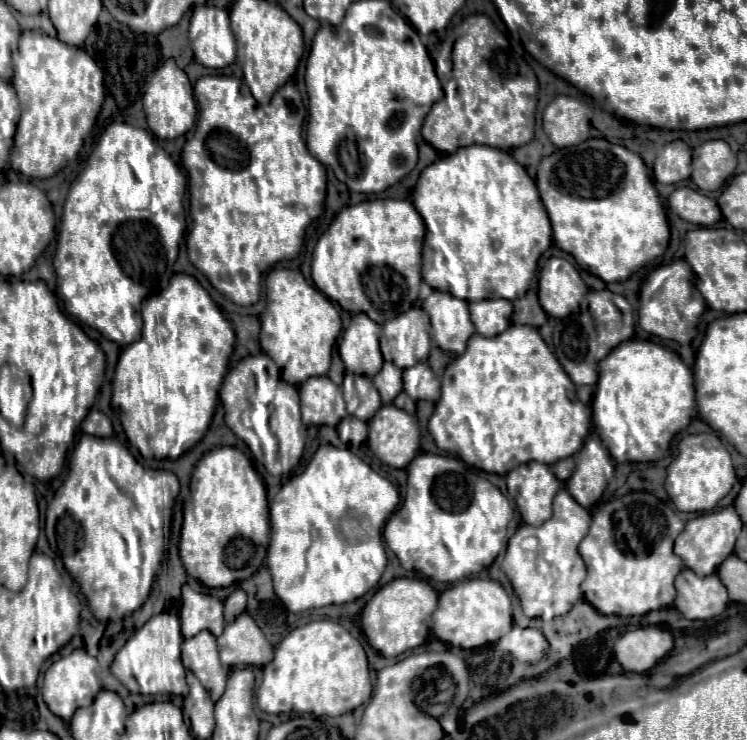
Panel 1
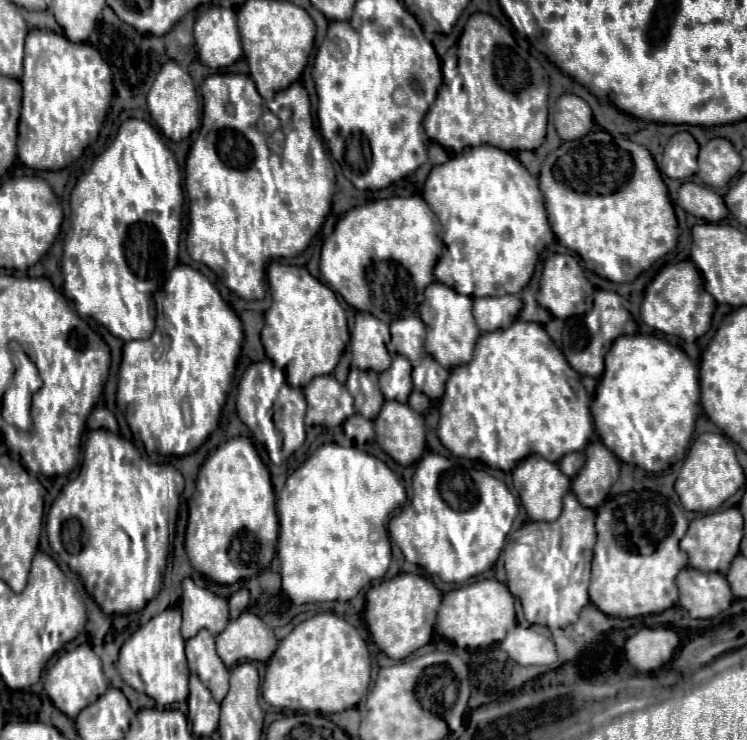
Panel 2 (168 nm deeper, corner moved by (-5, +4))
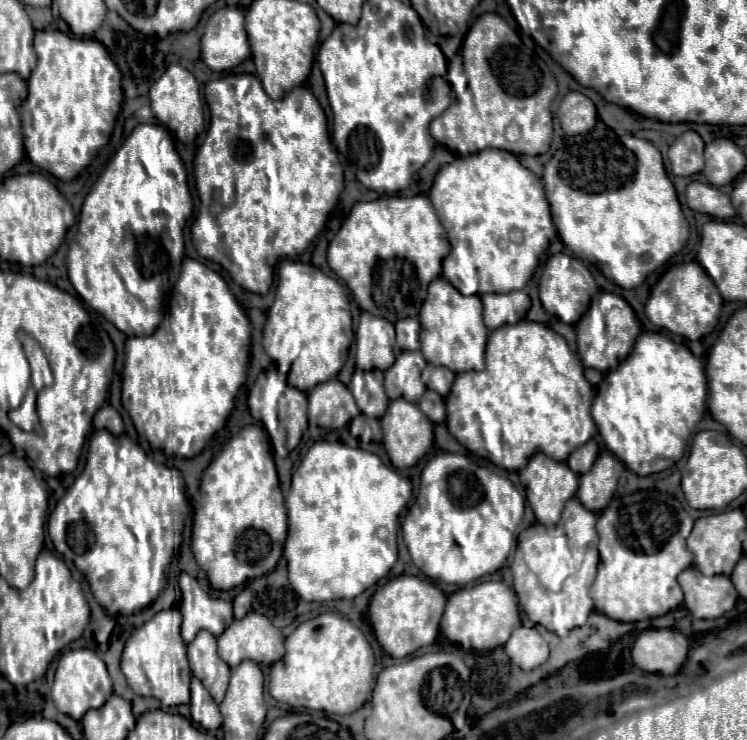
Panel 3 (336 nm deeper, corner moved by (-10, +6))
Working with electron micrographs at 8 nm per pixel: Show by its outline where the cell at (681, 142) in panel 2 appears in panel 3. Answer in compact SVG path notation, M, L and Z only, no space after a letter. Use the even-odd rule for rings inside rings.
M697 132L681 134L669 148L669 162L675 176L693 176L703 170L703 140Z

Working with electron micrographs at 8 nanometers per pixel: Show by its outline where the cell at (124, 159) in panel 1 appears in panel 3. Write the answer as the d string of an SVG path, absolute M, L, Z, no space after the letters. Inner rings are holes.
M139 124L107 164L105 172L85 196L75 242L69 246L69 280L81 300L113 322L127 336L153 334L161 322L163 272L179 272L184 257L183 228L191 217L193 204L183 162L171 134L161 124Z

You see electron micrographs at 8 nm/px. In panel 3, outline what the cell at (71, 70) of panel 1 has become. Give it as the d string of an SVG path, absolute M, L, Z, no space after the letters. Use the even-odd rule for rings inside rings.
M36 30L33 46L37 66L27 80L27 98L19 112L25 153L35 166L51 166L51 174L55 178L73 180L91 162L97 150L107 144L113 132L113 124L123 102L121 74L109 52L95 38L73 38L59 30Z

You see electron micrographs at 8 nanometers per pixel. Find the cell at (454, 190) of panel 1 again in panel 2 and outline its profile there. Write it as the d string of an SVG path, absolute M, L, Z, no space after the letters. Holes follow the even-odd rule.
M468 148L452 160L434 166L426 178L422 196L444 228L442 239L446 250L434 268L434 276L458 294L470 297L518 294L530 282L538 254L554 242L554 232L548 226L538 180L518 162L514 154L502 152L500 148Z

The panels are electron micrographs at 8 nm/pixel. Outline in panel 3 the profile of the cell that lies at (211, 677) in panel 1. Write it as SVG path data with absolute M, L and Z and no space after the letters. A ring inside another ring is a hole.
M201 630L197 638L189 644L187 658L193 676L203 682L217 704L223 702L231 670L217 654L217 638L209 630Z

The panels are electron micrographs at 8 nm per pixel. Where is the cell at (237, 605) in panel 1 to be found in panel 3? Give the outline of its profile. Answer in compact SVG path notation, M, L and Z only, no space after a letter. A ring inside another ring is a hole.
M243 588L243 590L237 594L237 598L235 598L235 602L233 602L233 606L235 606L235 618L237 618L237 620L243 618L247 612L251 612L251 600L253 600L253 592L251 592L249 588Z

